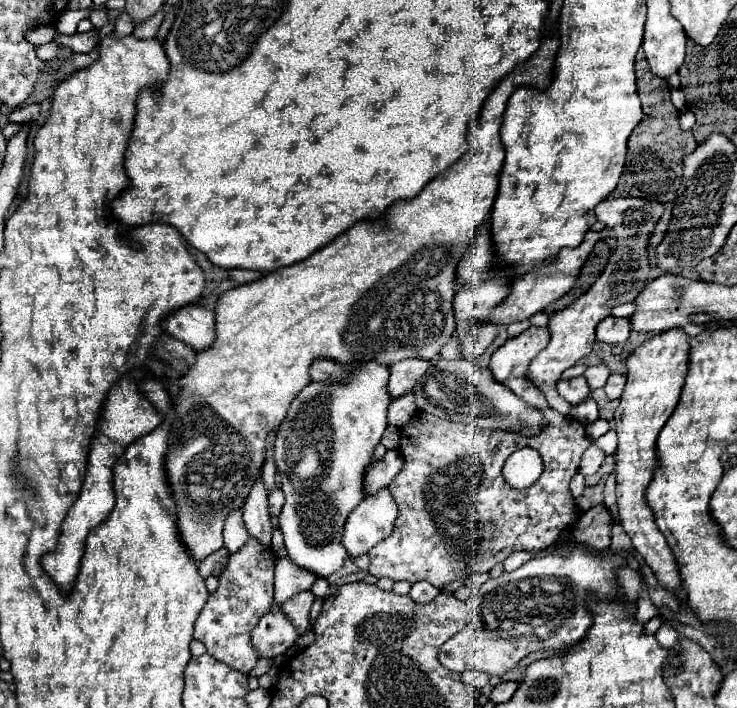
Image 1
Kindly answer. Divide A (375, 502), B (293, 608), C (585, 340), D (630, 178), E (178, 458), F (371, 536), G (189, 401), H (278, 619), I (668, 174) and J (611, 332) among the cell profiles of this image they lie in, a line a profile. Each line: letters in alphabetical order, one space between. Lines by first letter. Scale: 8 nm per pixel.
A F
B
C
D I
E G
H
J

